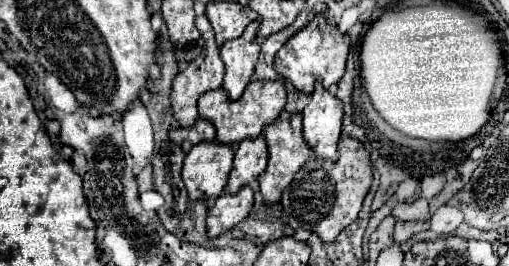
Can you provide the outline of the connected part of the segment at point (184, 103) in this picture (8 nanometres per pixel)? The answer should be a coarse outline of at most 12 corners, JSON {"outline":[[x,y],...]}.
{"outline":[[207,16],[195,26],[205,38],[199,56],[173,80],[171,114],[179,126],[195,124],[197,100],[219,90],[225,66]]}

